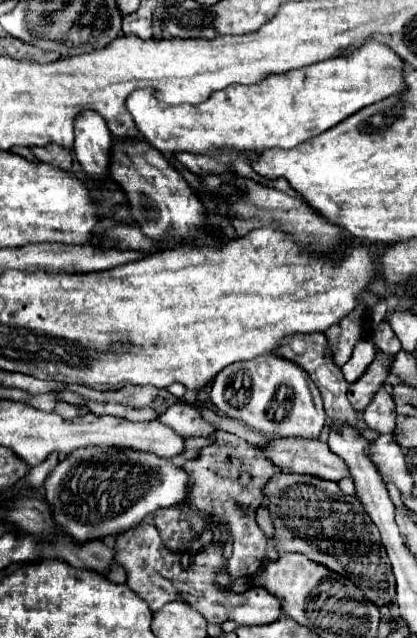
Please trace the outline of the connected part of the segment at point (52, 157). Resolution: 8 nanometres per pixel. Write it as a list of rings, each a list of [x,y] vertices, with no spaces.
[[[49,144],[49,146],[43,146],[43,148],[33,148],[33,154],[45,162],[45,164],[51,164],[59,170],[71,170],[71,164],[73,164],[73,154],[71,150],[63,148],[63,146],[57,146],[57,144]]]

